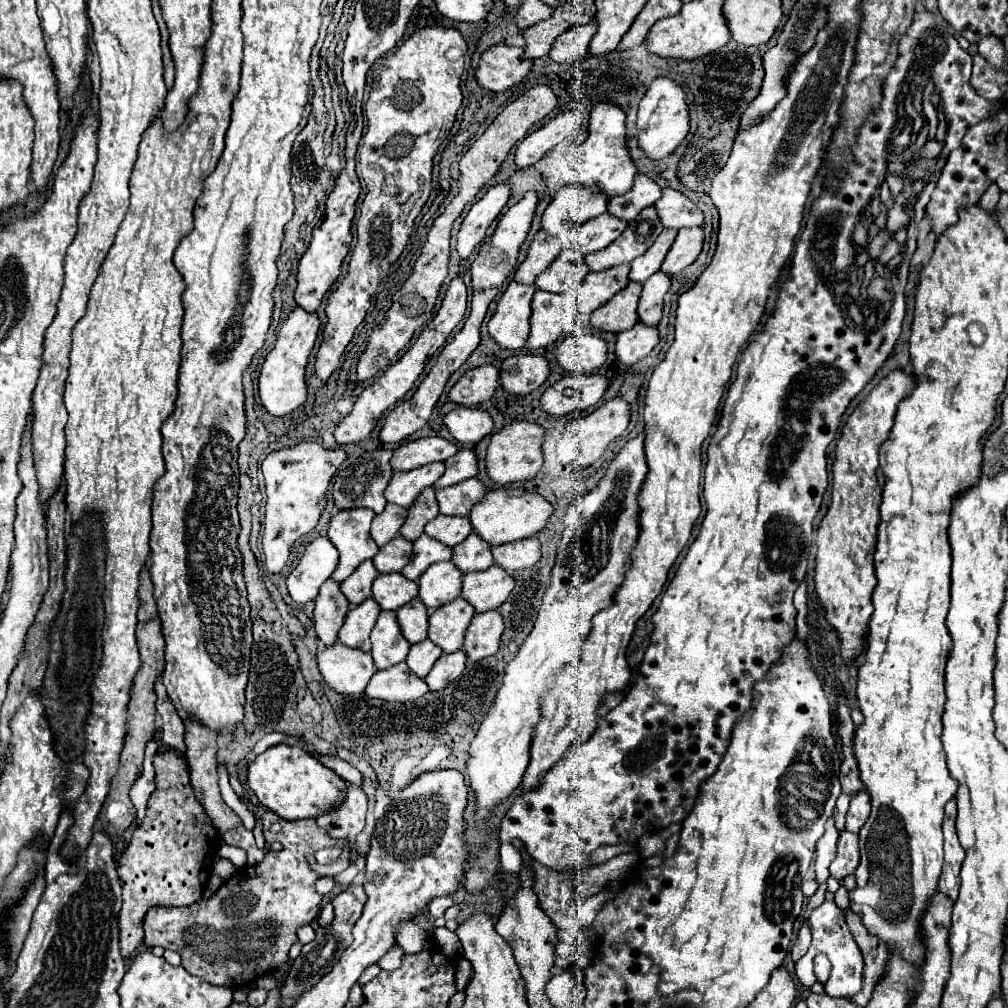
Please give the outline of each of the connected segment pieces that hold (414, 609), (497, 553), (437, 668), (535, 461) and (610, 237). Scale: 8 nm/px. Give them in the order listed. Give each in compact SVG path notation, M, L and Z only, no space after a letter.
M413 599L407 605L403 605L401 609L397 609L397 619L401 625L401 631L405 635L405 639L415 645L427 639L427 607L419 601Z
M529 537L529 539L517 541L517 543L497 545L497 547L493 547L493 557L495 557L495 565L503 567L507 573L533 567L541 559L539 539Z
M457 651L457 653L449 653L449 655L443 653L439 657L439 661L433 665L433 669L429 671L429 675L425 677L429 691L439 691L439 689L447 687L451 681L455 681L463 673L465 661L467 661L465 651Z
M515 421L505 425L501 431L491 435L491 443L487 447L487 475L491 481L507 485L513 481L533 479L543 465L543 427L531 421Z
M605 213L605 215L599 215L597 219L591 219L589 223L583 223L581 227L573 227L569 231L569 241L575 251L589 255L599 249L605 249L625 229L627 229L625 221Z

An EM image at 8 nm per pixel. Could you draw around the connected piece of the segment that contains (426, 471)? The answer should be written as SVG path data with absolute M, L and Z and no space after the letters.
M429 463L425 467L417 467L415 471L405 471L405 473L397 471L385 491L385 499L401 507L411 507L421 489L433 485L443 473L445 473L443 463Z

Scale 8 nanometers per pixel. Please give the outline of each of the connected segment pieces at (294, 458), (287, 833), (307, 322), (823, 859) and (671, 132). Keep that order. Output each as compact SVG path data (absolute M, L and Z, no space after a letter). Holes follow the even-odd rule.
M303 441L295 447L273 451L265 457L261 465L267 489L263 553L265 553L265 565L271 573L279 573L285 567L291 545L317 525L327 505L329 483L345 459L347 453L343 449L325 449L315 441L313 443Z
M273 811L263 815L263 837L265 837L265 859L257 863L257 873L251 873L249 867L237 869L229 881L221 885L221 889L209 899L201 899L189 907L153 907L147 911L145 917L145 945L155 947L161 945L163 949L177 951L183 957L183 967L191 973L201 977L211 985L221 987L243 987L249 985L253 979L263 977L271 971L281 969L289 961L289 947L291 941L297 941L297 929L311 923L321 909L321 895L315 891L315 881L319 875L307 863L307 855L329 849L337 845L337 839L325 835L317 827L315 819L299 819L299 821L285 821ZM271 823L281 823L279 833L271 833ZM271 841L279 841L283 845L281 851L271 851Z
M301 307L291 311L287 321L281 325L279 335L277 335L277 343L275 343L273 351L265 357L265 363L263 363L261 375L259 375L261 403L273 417L289 415L293 409L297 409L305 403L305 399L307 399L305 367L307 367L311 349L315 345L319 327L321 327L319 317L315 313L305 313L305 309L301 309Z
M833 817L825 823L825 833L823 837L817 841L817 859L815 859L815 879L819 883L825 883L829 879L829 863L835 857L837 851L837 839L839 839L839 831L833 825Z
M657 77L649 85L645 97L639 103L637 129L639 129L637 135L639 147L651 159L663 159L671 155L689 133L689 107L685 103L685 93L671 77Z

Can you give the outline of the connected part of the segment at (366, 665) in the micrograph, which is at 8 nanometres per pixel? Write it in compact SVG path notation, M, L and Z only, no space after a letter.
M341 641L319 651L317 663L327 685L343 695L363 693L371 675L377 671L371 653L345 647Z

